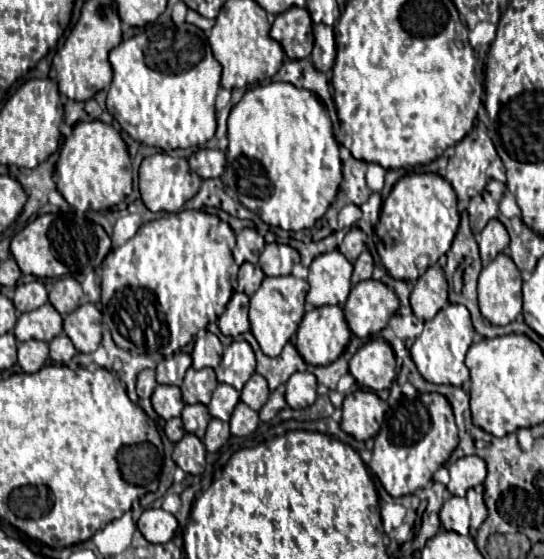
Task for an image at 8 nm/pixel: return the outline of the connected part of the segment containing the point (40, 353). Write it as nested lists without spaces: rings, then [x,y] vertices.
[[[26,341],[18,343],[18,363],[26,373],[36,373],[48,359],[48,343],[44,341]]]

